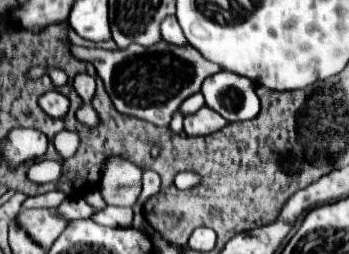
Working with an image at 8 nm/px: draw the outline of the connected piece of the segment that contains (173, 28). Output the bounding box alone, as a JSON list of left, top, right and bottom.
[162,17,188,45]

